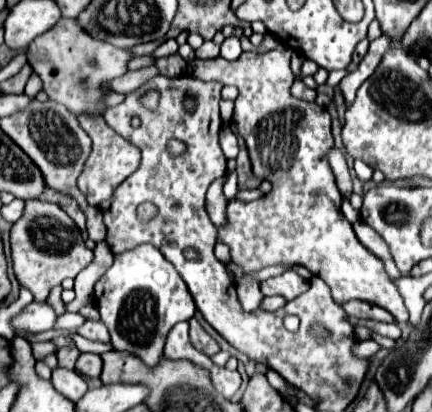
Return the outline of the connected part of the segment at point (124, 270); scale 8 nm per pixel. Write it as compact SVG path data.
M151 243L115 255L113 265L95 283L95 305L111 333L113 349L131 351L151 367L163 355L167 333L179 321L189 321L195 315L193 297L181 275Z

